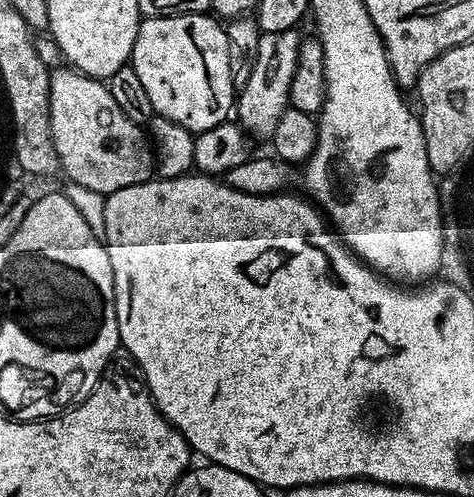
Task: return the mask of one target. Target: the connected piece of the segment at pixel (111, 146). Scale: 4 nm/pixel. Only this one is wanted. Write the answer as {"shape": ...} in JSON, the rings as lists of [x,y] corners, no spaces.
{"shape":[[[75,68],[53,69],[48,79],[50,132],[56,154],[60,157],[60,170],[67,175],[68,182],[77,182],[82,188],[90,188],[90,192],[107,196],[152,179],[153,143],[146,140],[141,123],[130,120],[130,116],[118,108],[114,96],[110,96],[101,79],[81,74]]]}

